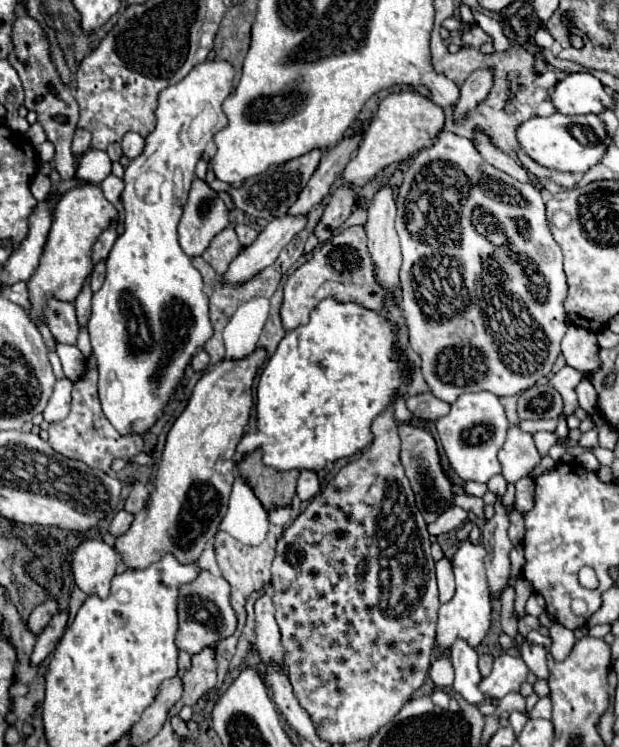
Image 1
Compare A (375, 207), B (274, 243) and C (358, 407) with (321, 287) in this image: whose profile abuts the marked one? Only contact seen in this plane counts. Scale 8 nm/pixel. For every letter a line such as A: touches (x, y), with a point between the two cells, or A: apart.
A: touches (373, 260)
B: apart
C: touches (338, 301)

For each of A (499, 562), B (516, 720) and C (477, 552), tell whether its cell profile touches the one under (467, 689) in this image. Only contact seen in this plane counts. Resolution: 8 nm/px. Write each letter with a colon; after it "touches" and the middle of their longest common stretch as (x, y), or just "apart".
A: apart
B: apart
C: touches (465, 640)

